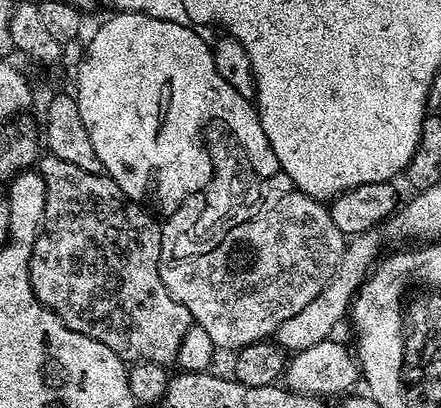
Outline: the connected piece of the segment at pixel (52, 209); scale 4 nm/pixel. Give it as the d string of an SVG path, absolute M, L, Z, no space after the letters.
M51 155L39 158L38 172L46 185L46 207L28 264L30 287L36 298L54 311L70 331L78 331L90 339L98 339L98 343L106 343L106 347L126 363L149 361L171 366L177 360L179 347L194 322L190 311L179 305L162 283L161 222L156 222L140 201L130 200L122 187L104 173L82 171L82 167L74 167L74 163L66 163L66 159Z

